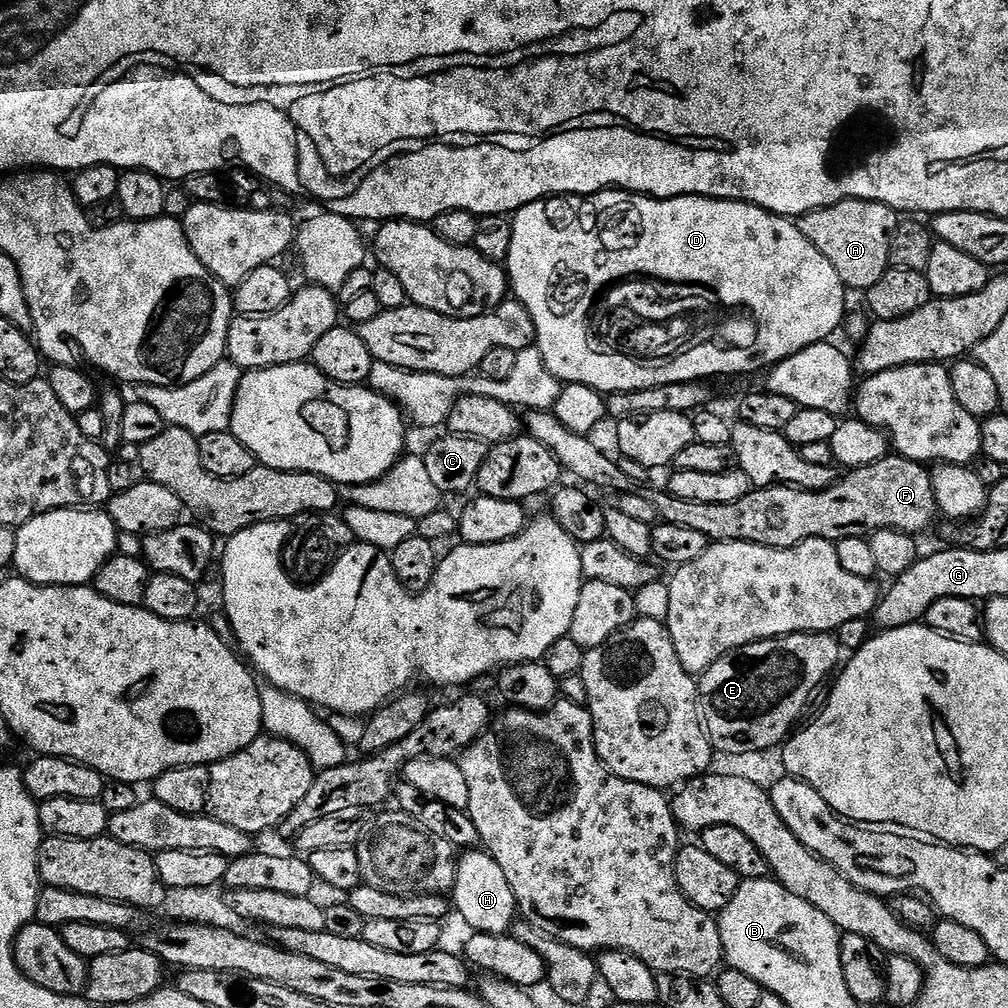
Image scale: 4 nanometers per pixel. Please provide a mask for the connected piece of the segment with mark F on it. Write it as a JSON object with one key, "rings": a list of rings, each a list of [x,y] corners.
{"rings":[[[890,454],[882,458],[874,466],[862,466],[843,473],[835,484],[820,492],[810,492],[807,488],[753,488],[746,498],[738,498],[738,502],[729,504],[711,504],[710,502],[682,502],[682,498],[674,498],[667,491],[660,490],[650,496],[657,517],[663,523],[674,526],[687,526],[690,530],[698,530],[698,534],[706,534],[709,542],[722,540],[741,540],[751,544],[761,544],[767,548],[792,548],[814,538],[838,541],[842,538],[865,538],[878,530],[896,530],[916,536],[924,532],[935,520],[938,520],[938,509],[934,498],[934,486],[929,469],[913,460],[903,460],[901,456]]]}

